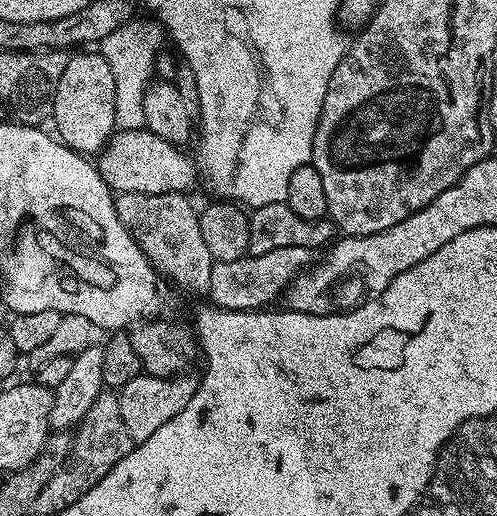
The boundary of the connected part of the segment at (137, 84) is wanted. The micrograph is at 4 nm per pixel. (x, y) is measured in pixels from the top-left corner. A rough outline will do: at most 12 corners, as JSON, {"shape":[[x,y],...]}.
{"shape":[[140,16],[103,38],[118,130],[141,130],[158,34]]}

